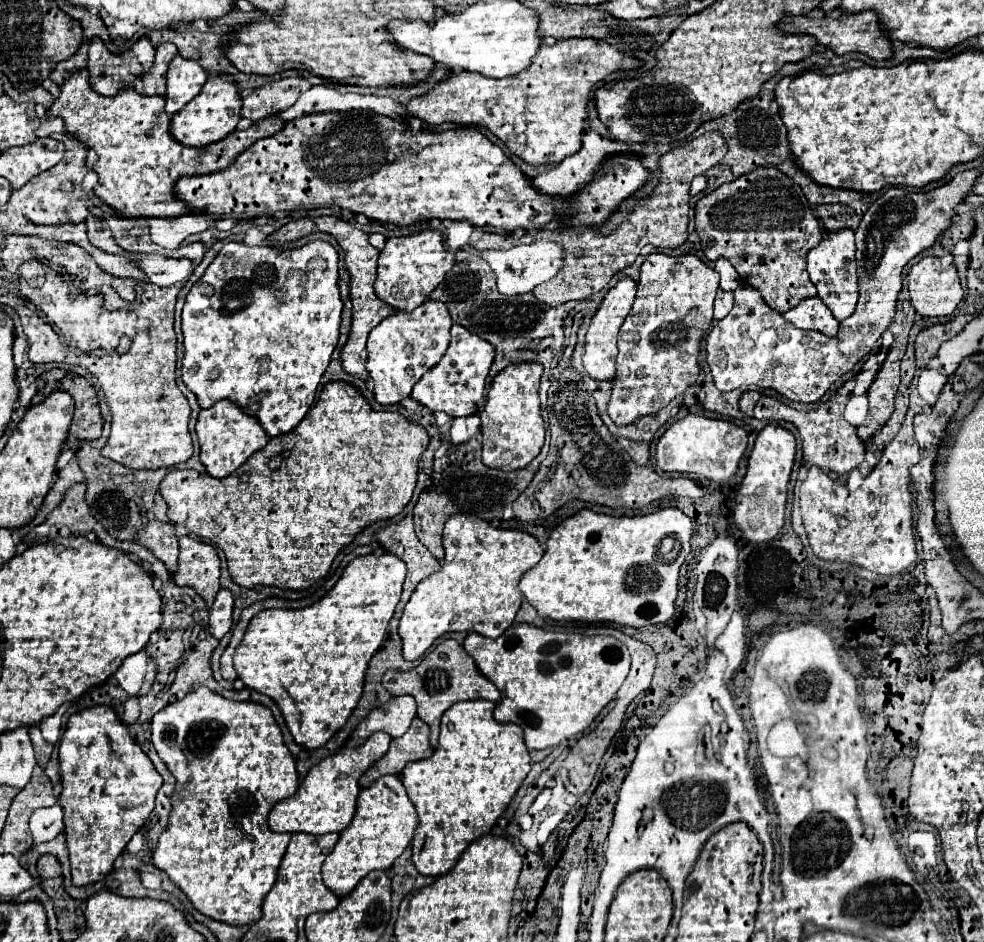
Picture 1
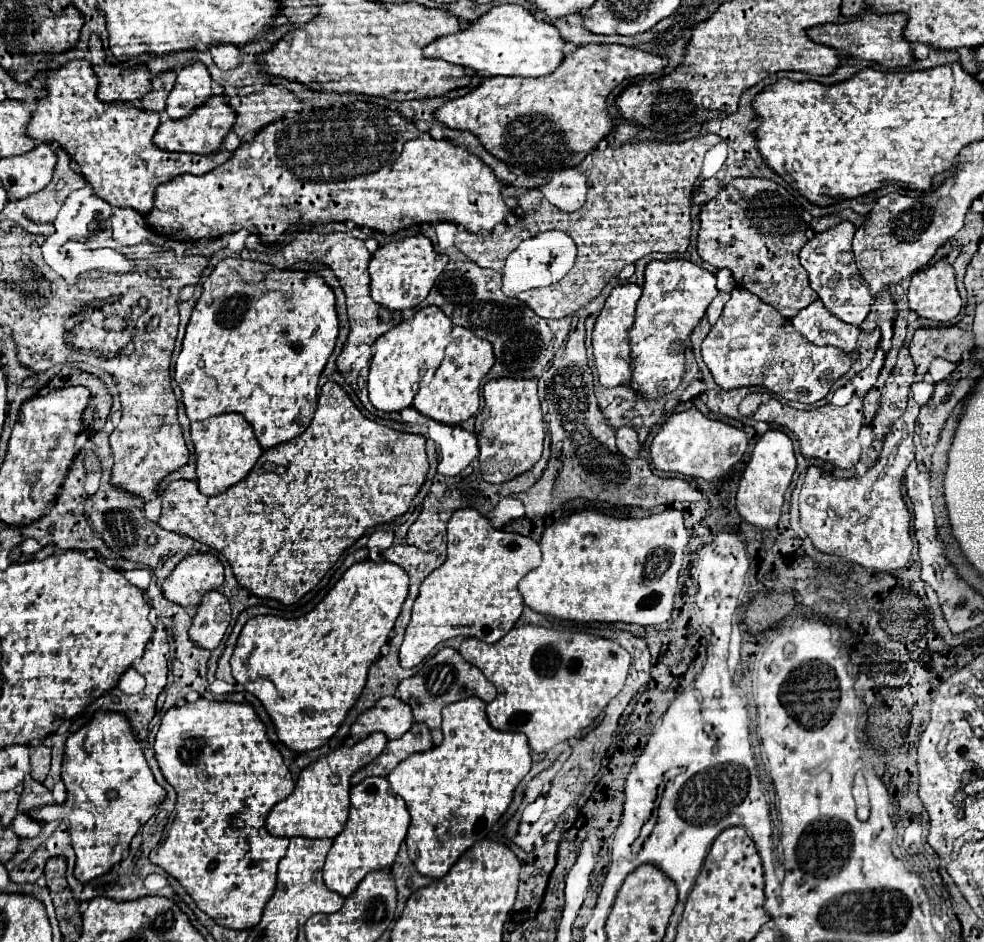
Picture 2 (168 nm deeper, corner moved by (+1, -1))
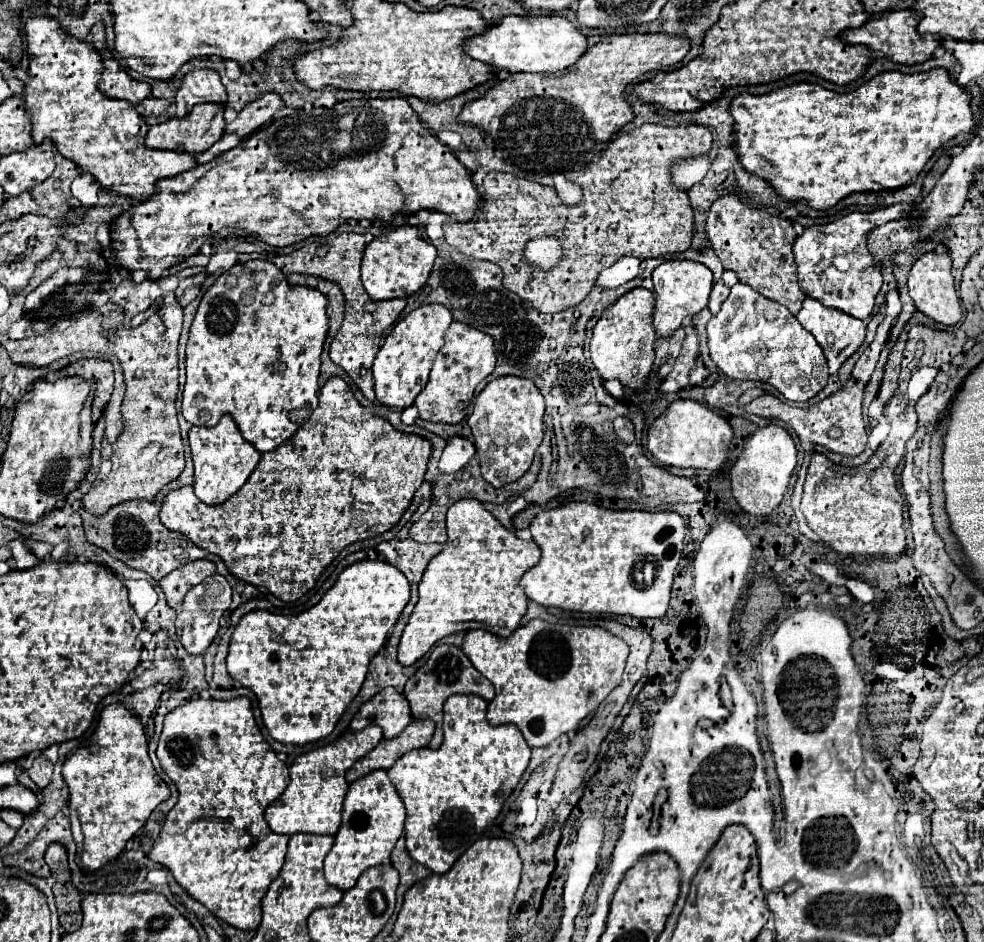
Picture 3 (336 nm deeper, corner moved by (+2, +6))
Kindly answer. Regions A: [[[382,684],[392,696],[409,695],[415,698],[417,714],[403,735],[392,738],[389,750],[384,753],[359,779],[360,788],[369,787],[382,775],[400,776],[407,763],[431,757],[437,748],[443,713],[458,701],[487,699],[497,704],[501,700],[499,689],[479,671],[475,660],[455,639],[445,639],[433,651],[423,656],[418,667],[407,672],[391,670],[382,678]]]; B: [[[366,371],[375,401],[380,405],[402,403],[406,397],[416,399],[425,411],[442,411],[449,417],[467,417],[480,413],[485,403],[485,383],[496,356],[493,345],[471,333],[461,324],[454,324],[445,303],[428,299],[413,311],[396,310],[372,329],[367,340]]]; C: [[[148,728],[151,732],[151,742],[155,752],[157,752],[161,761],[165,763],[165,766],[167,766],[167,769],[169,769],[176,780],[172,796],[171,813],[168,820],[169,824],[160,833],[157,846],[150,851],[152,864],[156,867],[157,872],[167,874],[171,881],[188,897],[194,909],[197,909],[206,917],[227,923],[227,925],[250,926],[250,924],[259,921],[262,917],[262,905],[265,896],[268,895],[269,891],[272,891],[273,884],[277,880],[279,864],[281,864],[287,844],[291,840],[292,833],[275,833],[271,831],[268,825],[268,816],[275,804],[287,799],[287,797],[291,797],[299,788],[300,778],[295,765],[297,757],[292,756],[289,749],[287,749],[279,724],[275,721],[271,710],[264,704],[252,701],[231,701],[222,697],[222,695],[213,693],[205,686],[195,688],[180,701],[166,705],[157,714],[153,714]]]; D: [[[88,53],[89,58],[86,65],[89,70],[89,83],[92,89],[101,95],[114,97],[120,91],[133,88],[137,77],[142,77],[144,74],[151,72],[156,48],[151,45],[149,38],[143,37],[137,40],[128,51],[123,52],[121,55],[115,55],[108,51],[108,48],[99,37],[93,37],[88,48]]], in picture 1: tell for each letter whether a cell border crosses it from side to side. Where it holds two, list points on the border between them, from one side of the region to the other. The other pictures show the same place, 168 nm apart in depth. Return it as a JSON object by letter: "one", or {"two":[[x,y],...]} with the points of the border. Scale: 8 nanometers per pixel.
{"A":{"two":[[415,716],[418,716],[428,725],[428,741],[433,748]]},"B":{"two":[[453,323],[449,329],[448,347],[438,363],[412,387],[410,395]]},"C":"one","D":"one"}

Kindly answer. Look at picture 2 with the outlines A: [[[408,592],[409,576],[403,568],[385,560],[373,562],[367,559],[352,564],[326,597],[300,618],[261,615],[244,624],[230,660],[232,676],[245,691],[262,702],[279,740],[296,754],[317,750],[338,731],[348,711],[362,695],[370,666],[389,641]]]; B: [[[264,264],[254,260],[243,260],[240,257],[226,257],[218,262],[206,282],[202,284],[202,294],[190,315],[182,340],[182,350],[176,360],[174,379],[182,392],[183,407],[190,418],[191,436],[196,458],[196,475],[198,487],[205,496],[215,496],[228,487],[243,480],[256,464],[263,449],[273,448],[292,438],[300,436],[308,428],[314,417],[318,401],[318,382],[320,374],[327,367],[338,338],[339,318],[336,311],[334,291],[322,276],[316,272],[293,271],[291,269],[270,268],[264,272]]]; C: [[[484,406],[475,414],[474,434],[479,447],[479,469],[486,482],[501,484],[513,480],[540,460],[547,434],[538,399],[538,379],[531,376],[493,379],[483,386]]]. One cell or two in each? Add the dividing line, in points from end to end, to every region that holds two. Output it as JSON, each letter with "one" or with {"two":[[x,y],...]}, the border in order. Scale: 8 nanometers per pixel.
{"A":"one","B":{"two":[[191,421],[204,419],[222,412],[237,411],[250,425],[262,449]]},"C":"one"}

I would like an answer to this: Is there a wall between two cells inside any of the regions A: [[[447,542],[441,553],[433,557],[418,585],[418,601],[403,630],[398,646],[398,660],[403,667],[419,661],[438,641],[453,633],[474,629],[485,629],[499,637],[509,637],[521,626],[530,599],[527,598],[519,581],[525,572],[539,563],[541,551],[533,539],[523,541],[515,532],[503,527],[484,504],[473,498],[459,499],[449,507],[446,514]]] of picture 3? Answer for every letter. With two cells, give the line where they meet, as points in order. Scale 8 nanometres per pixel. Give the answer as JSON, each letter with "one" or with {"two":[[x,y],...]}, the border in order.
{"A":"one"}

